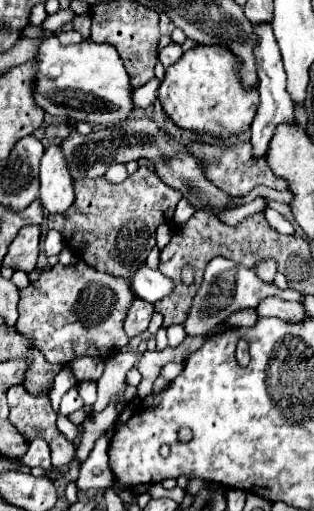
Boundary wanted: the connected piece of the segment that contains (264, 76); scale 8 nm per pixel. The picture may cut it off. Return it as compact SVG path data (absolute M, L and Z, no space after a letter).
M256 23L254 25L254 33L256 33L256 47L254 47L254 59L256 59L256 71L258 71L258 93L260 93L260 107L258 113L252 121L252 147L254 147L254 157L262 157L268 149L268 141L272 139L274 131L278 125L294 123L294 103L288 99L286 93L286 73L282 67L282 57L278 51L278 43L276 37L272 33L272 25L270 23Z

